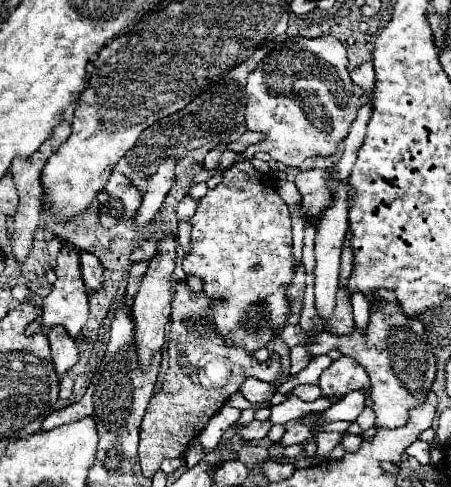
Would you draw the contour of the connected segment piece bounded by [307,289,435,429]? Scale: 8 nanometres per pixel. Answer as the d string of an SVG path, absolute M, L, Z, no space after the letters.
M387 289L373 291L373 303L369 307L369 325L365 331L355 327L351 335L343 337L323 331L309 339L307 349L313 355L323 355L331 349L339 349L343 355L353 357L359 365L365 367L371 381L375 425L385 429L405 425L405 421L409 419L409 409L425 401L429 387L435 379L435 357L421 321L417 317L407 317L401 311L395 293Z

